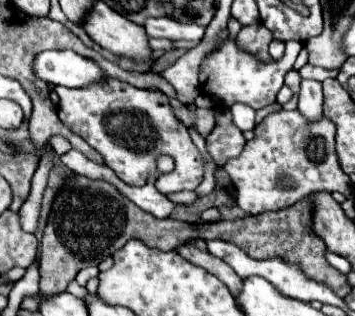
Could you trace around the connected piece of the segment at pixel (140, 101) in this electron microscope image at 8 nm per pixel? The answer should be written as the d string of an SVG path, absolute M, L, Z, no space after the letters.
M104 79L80 89L54 87L54 93L60 97L56 107L60 121L96 149L124 183L136 187L146 185L148 175L156 171L156 157L160 153L168 153L176 161L172 173L156 179L154 185L160 193L168 195L184 189L194 191L202 183L204 165L200 151L192 143L184 123L174 117L166 95L138 89L118 79Z

